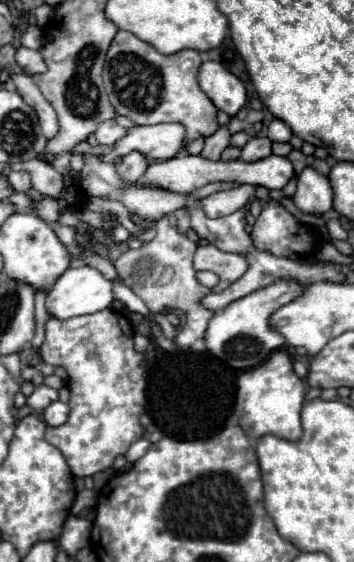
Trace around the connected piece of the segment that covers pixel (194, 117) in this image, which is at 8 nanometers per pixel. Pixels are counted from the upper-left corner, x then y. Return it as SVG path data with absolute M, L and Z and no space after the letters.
M117 31L103 69L103 81L107 95L117 109L117 115L129 117L137 125L157 123L183 123L185 143L197 137L209 137L219 129L215 121L215 105L197 85L197 73L201 67L201 55L193 49L185 49L173 55L161 55L153 45L137 39L129 31Z

